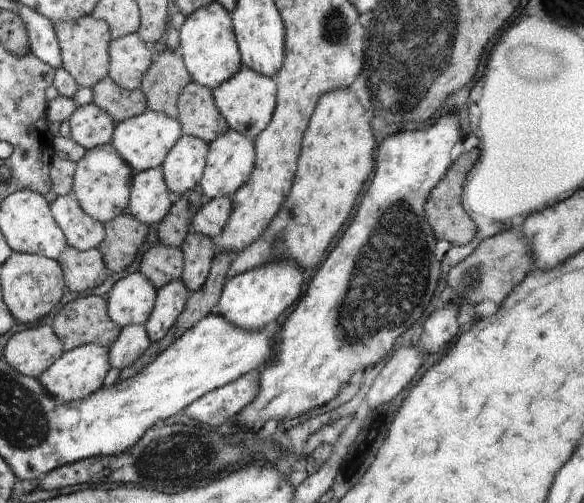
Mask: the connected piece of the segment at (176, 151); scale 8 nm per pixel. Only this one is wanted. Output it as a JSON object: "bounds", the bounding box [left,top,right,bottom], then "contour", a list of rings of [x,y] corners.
{"bounds":[162,135,209,197],"contour":[[[182,135],[170,149],[162,164],[168,190],[177,197],[194,190],[201,182],[209,143],[195,136]]]}

